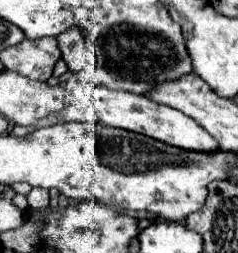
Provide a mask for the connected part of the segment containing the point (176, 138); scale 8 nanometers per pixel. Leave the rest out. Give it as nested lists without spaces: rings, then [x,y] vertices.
[[[94,87],[92,101],[94,101],[94,109],[96,109],[100,123],[104,123],[104,125],[142,133],[146,137],[152,137],[156,141],[162,141],[166,145],[172,145],[172,147],[178,147],[184,151],[214,153],[220,149],[220,145],[212,139],[212,135],[206,129],[202,129],[194,119],[190,119],[182,111],[170,109],[168,105],[160,105],[152,99],[146,99],[146,97],[140,97],[134,93],[126,93],[126,91],[110,91],[106,87]]]

